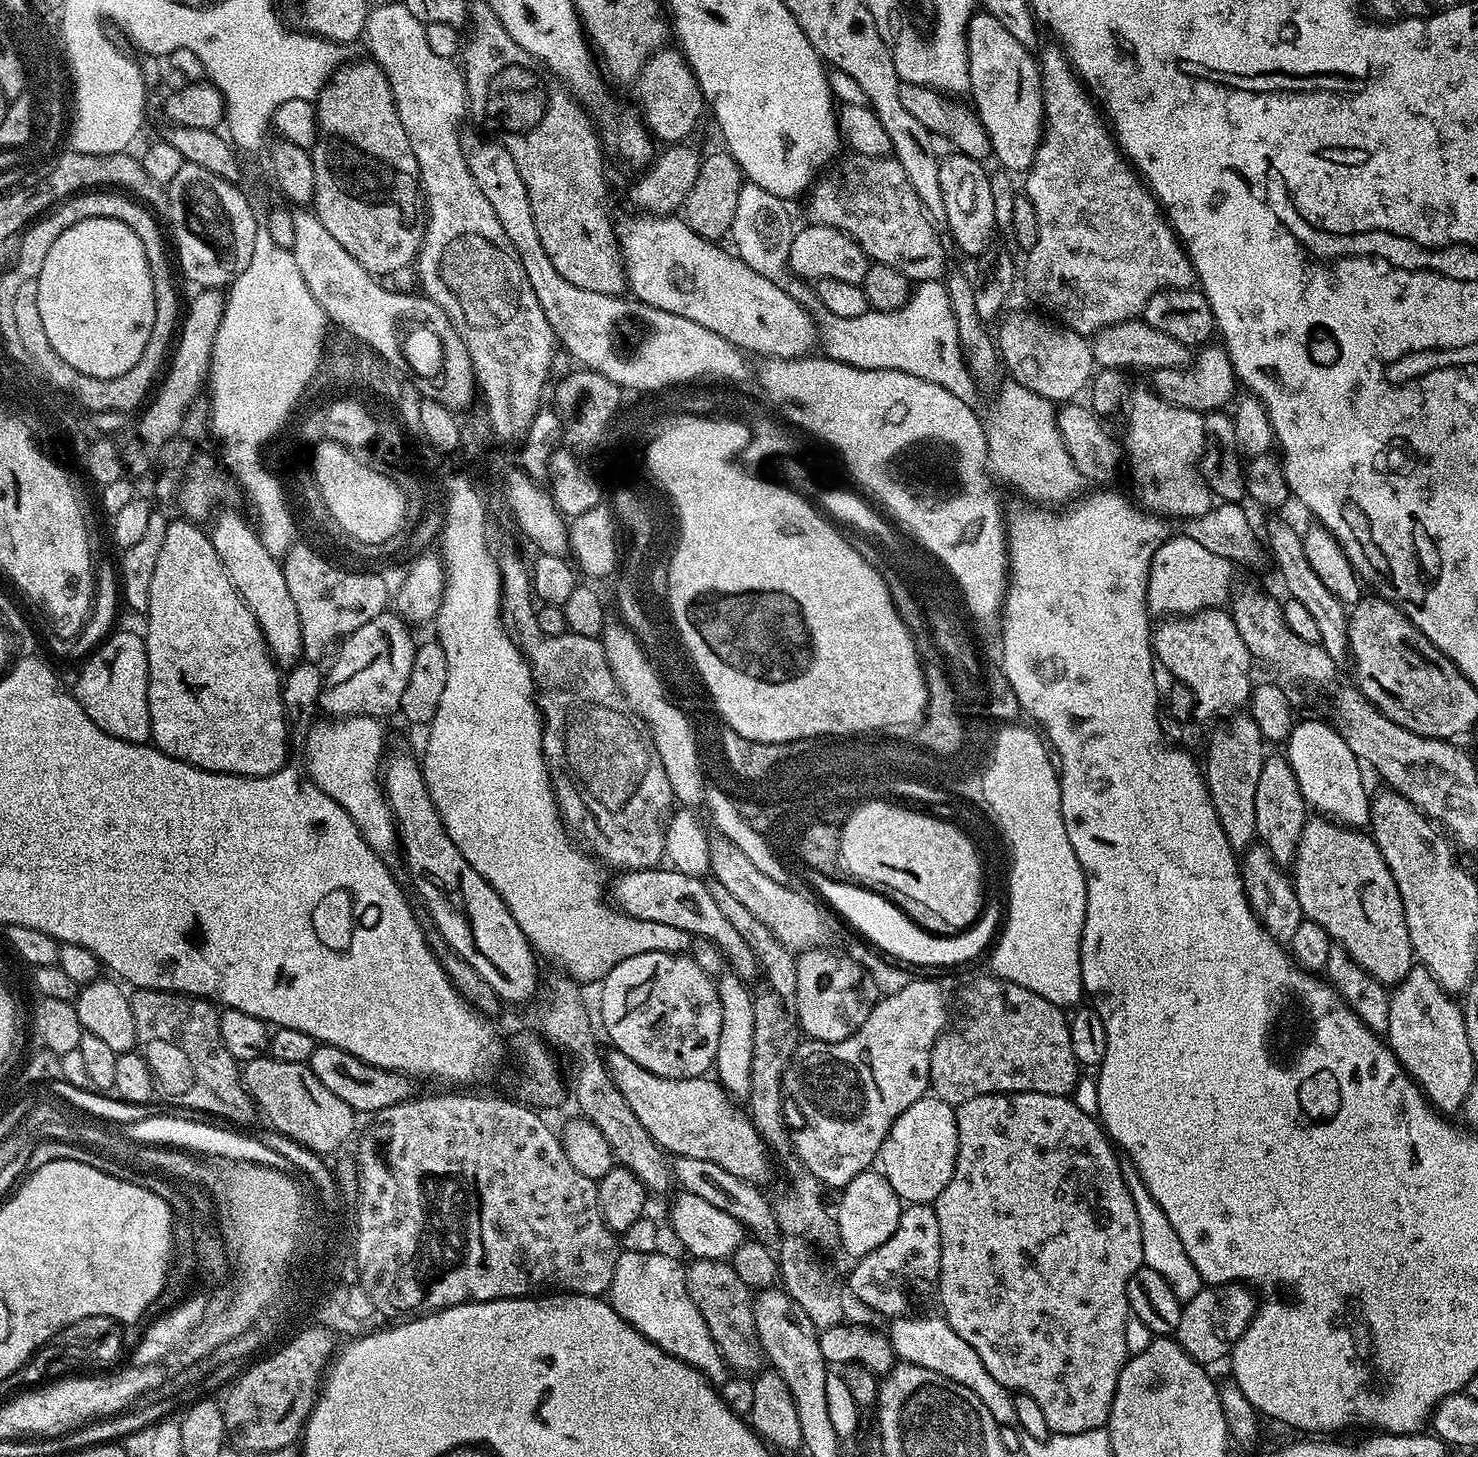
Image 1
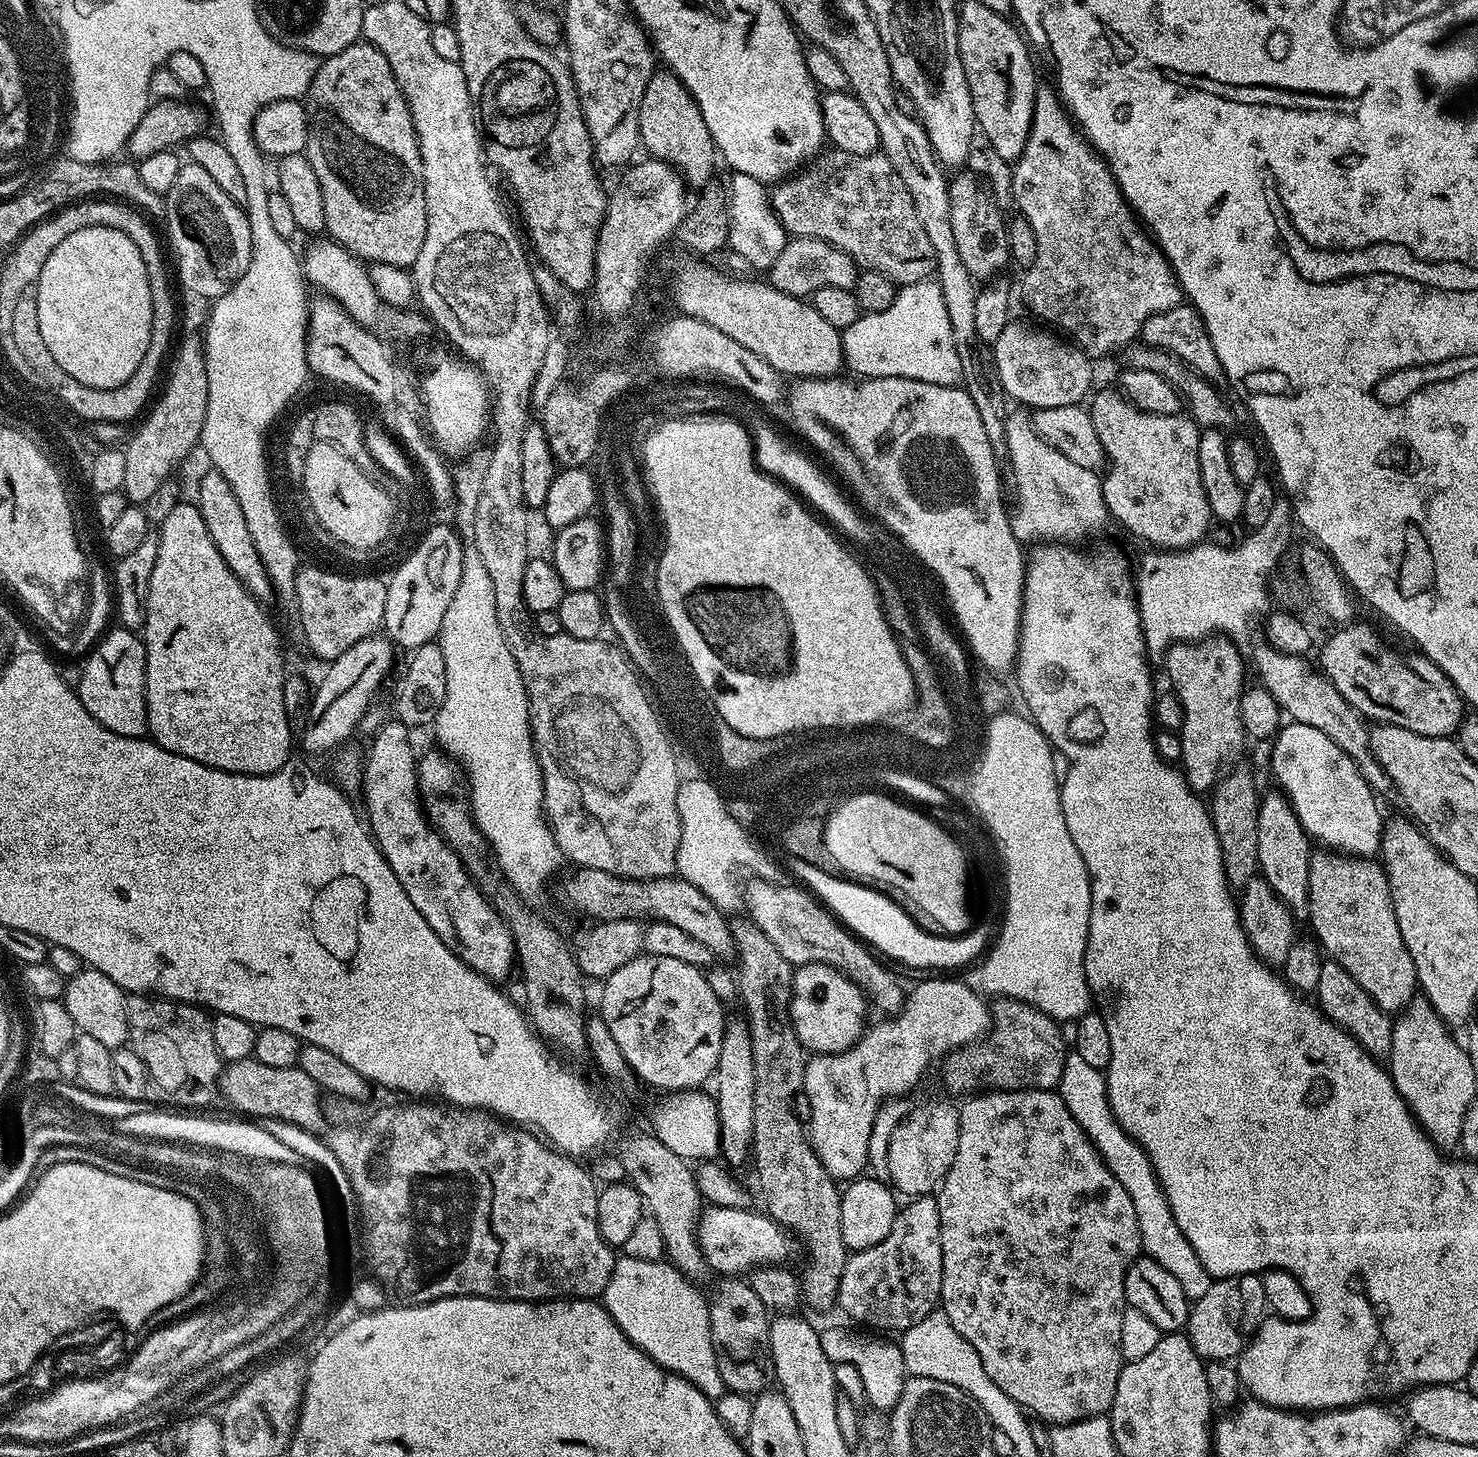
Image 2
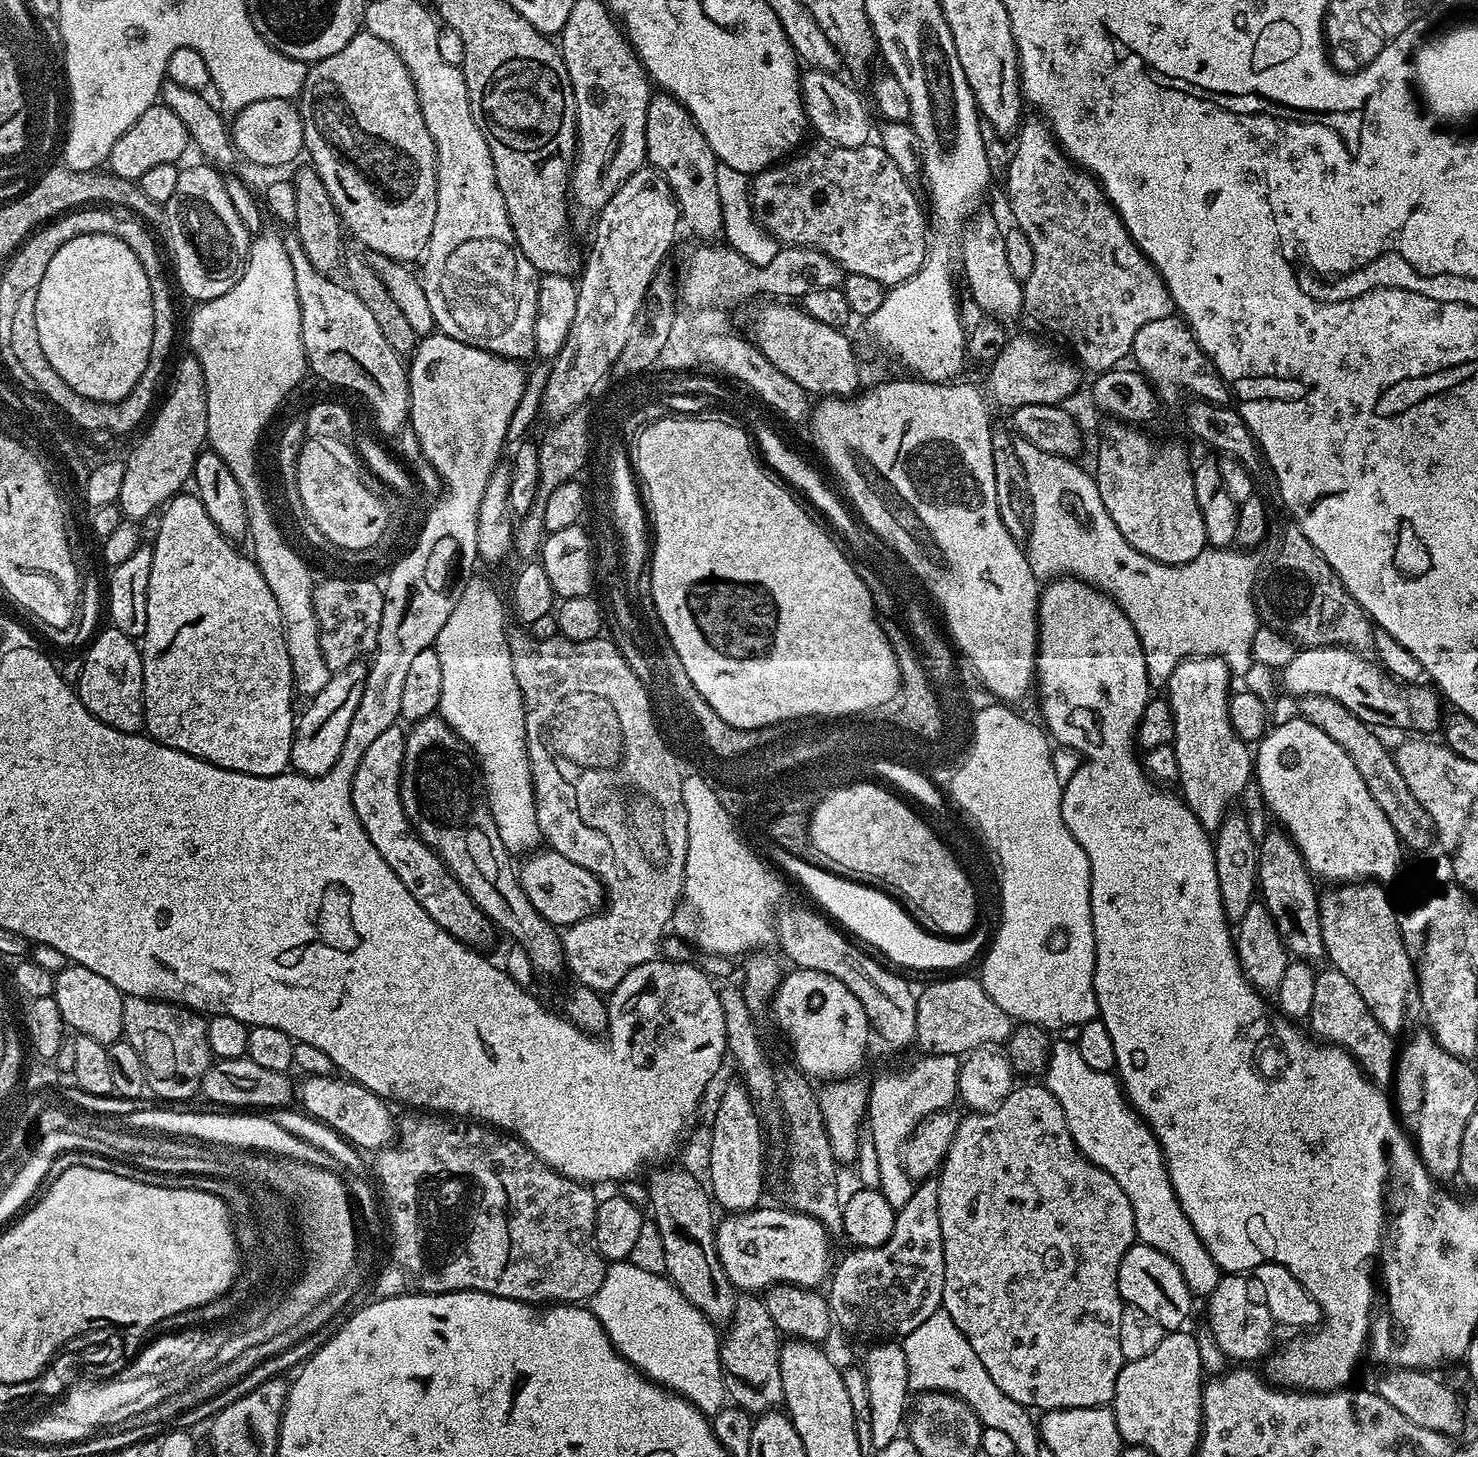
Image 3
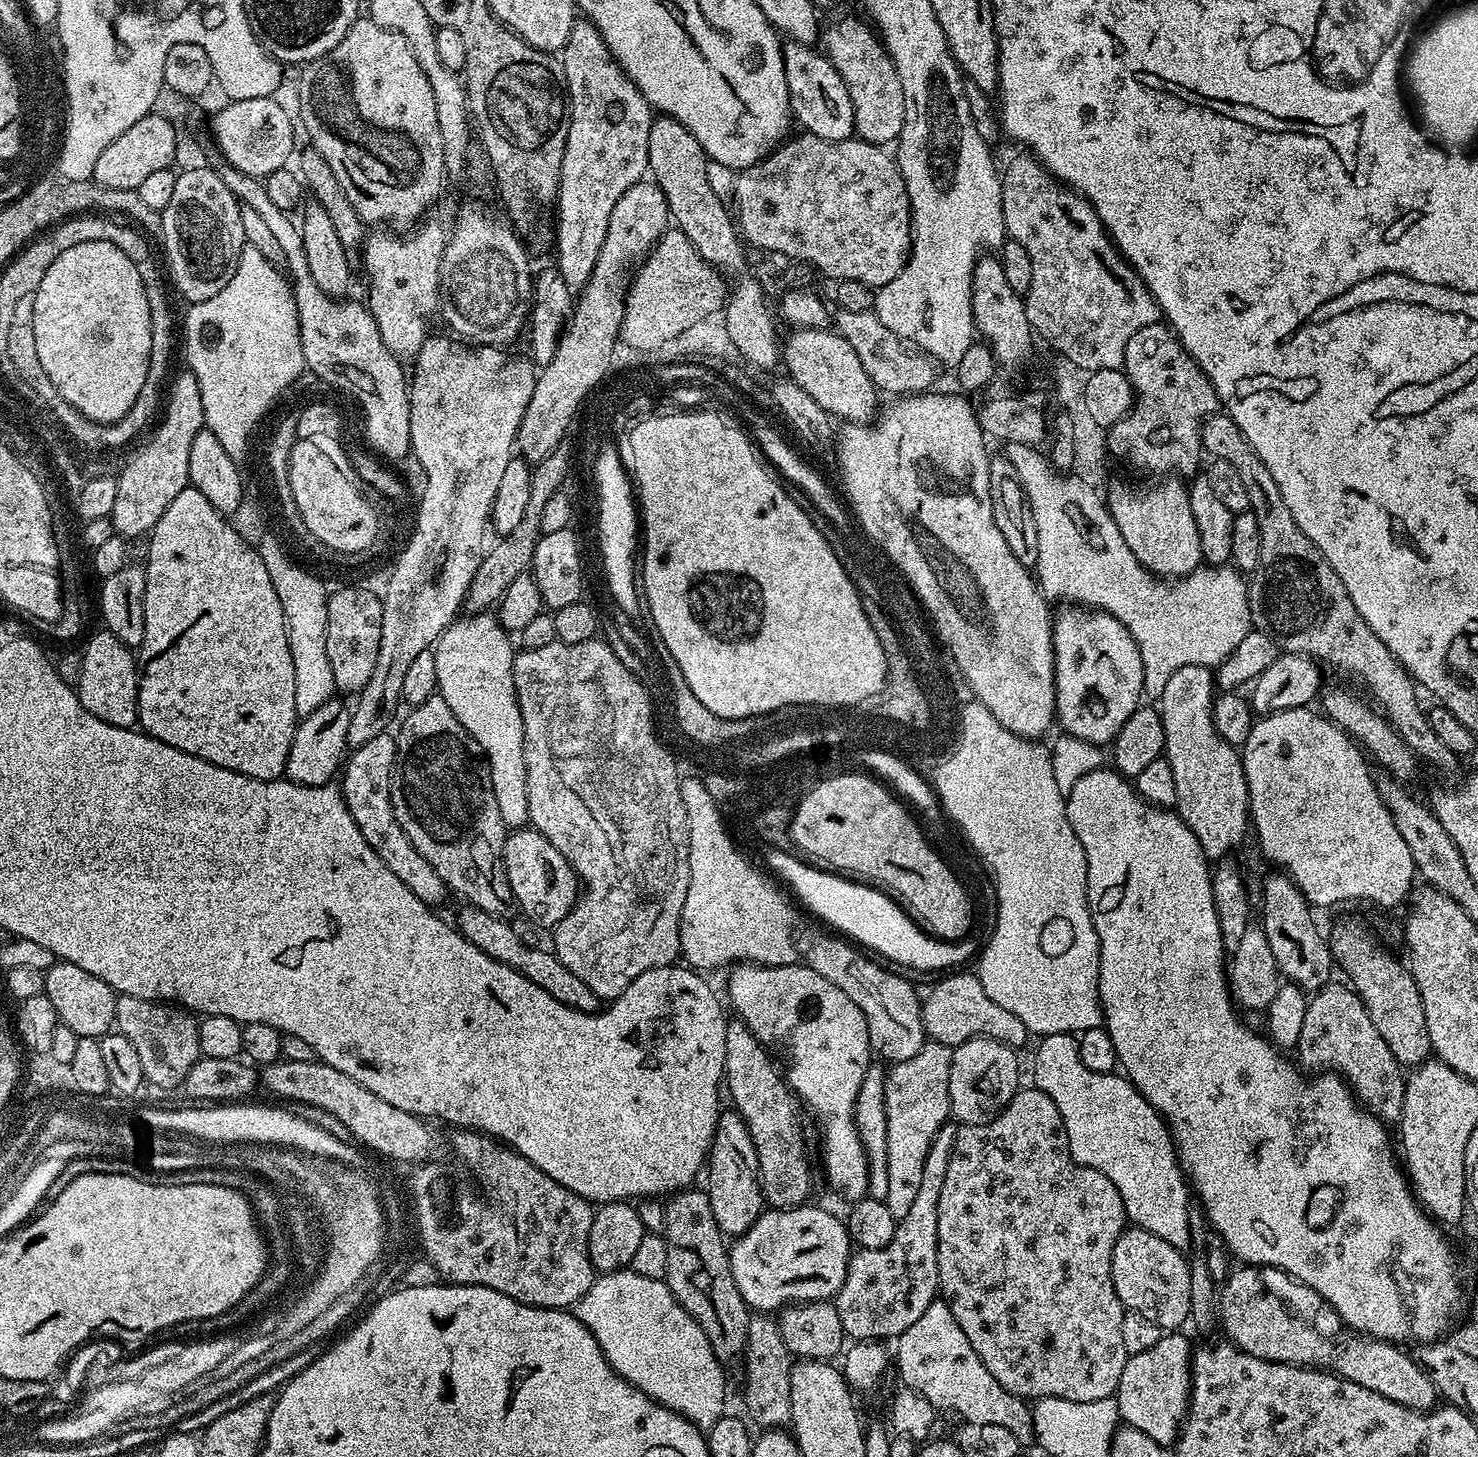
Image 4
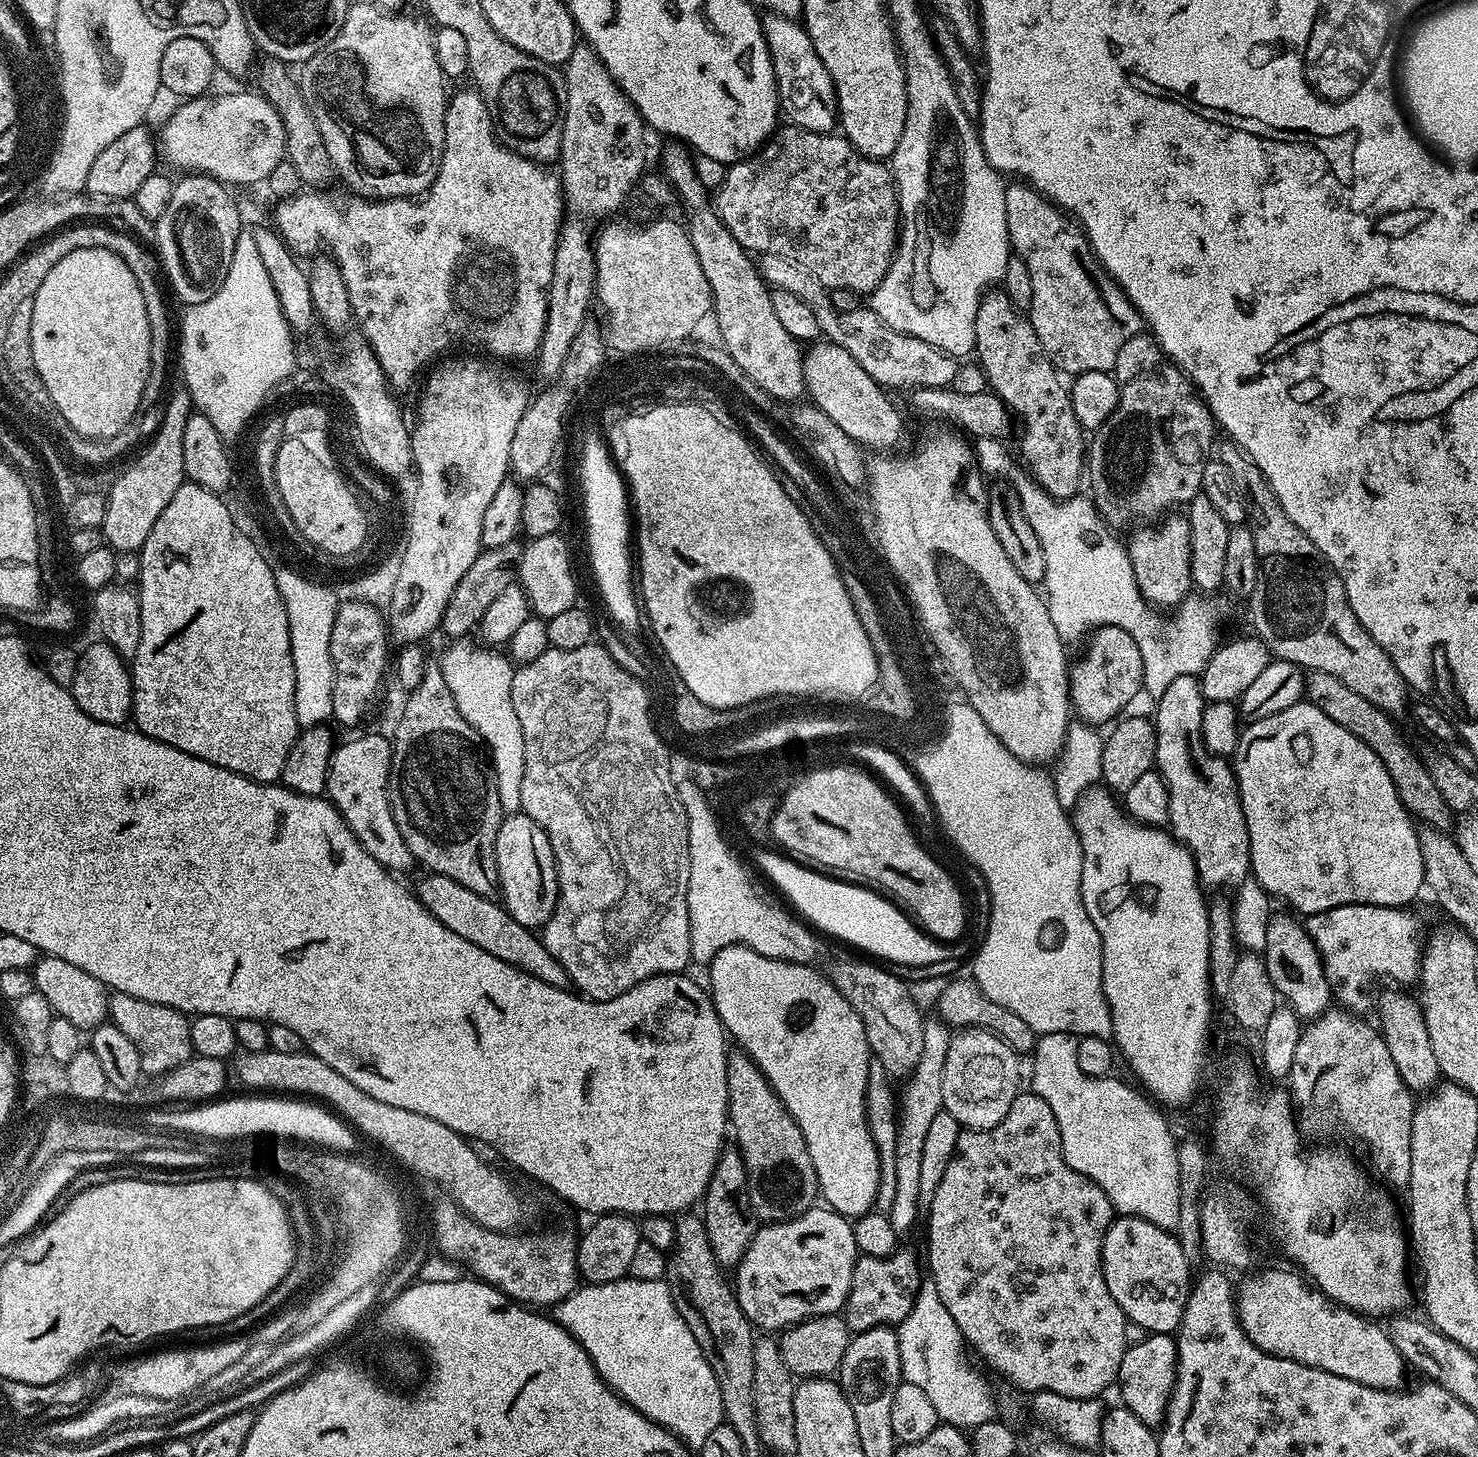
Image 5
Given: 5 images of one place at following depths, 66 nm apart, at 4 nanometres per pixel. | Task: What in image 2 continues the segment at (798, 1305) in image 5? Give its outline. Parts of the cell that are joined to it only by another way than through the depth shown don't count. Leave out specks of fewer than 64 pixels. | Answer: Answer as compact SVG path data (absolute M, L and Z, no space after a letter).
M708 1206L700 1213L696 1227L696 1237L704 1255L705 1265L716 1274L732 1278L737 1274L748 1274L761 1266L780 1266L791 1250L789 1233L780 1224L763 1211L752 1212L747 1208L717 1208Z

